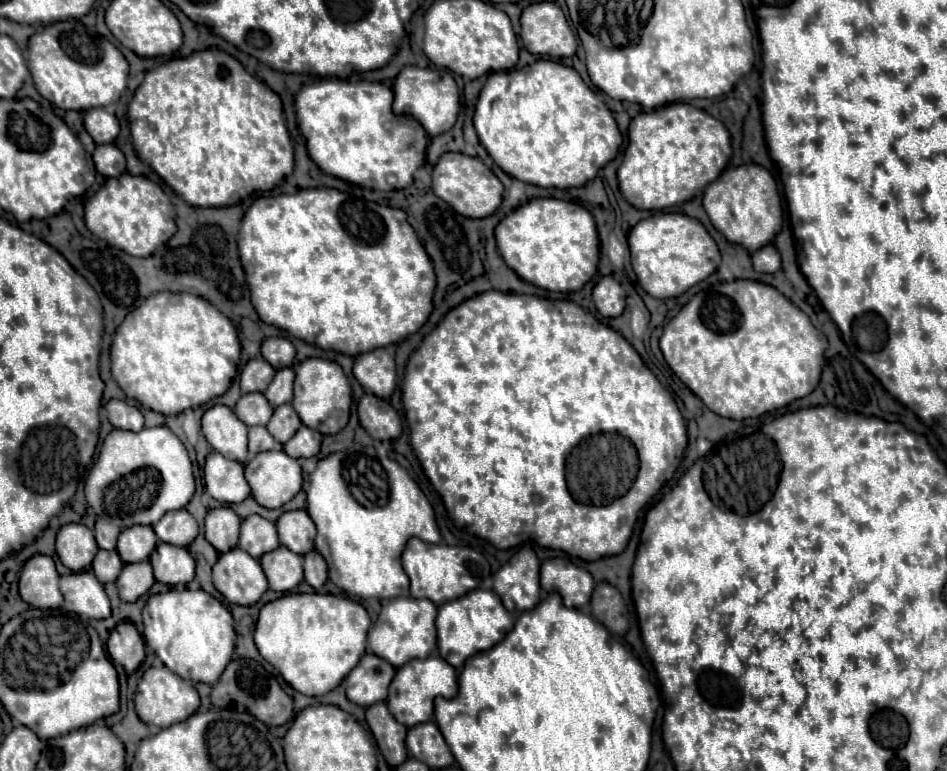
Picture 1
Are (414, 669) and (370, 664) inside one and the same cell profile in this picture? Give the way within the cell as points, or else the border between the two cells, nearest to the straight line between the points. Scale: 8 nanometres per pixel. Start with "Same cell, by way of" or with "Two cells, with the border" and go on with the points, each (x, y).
Two cells, with the border (386, 702), (388, 698), (388, 691), (390, 685), (392, 684), (393, 678), (396, 676), (396, 669)

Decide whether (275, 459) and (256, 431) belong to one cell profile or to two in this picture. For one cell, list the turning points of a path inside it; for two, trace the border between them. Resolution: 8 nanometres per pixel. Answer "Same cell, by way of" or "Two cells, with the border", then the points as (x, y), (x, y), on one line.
Two cells, with the border (247, 460), (253, 459), (259, 452), (274, 450), (280, 446)

